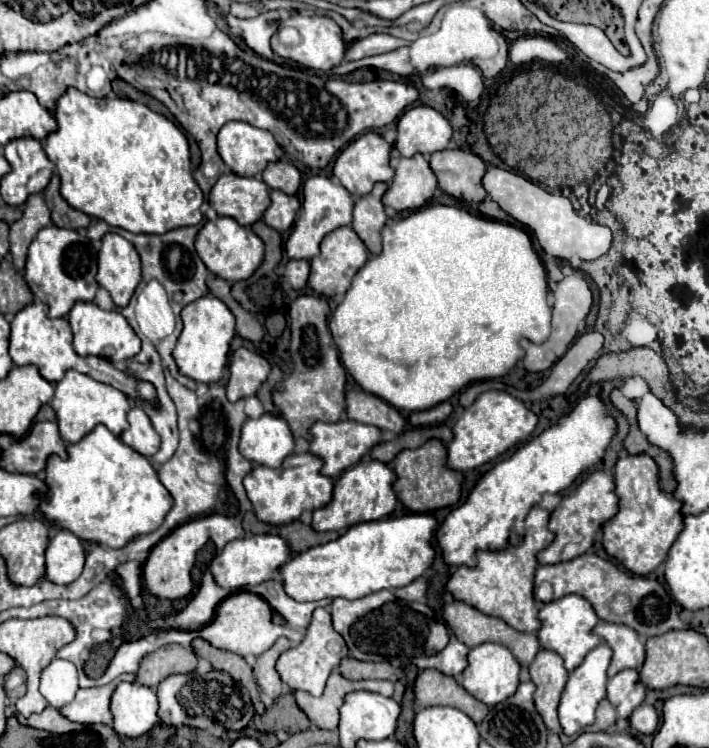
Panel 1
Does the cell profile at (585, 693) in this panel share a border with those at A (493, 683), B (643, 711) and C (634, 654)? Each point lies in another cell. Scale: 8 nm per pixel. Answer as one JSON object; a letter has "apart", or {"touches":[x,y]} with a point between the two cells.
{"A":"apart","B":"apart","C":{"touches":[611,657]}}

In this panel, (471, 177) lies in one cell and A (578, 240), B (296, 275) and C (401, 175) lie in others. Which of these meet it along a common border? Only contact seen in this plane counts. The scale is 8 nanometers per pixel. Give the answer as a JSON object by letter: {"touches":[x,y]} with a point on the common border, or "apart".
{"A":{"touches":[482,182]},"B":"apart","C":{"touches":[433,173]}}

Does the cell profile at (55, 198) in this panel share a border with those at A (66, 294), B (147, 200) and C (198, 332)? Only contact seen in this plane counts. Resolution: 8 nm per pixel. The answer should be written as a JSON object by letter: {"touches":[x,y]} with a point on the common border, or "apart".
{"A":{"touches":[68,228]},"B":{"touches":[67,201]},"C":"apart"}

